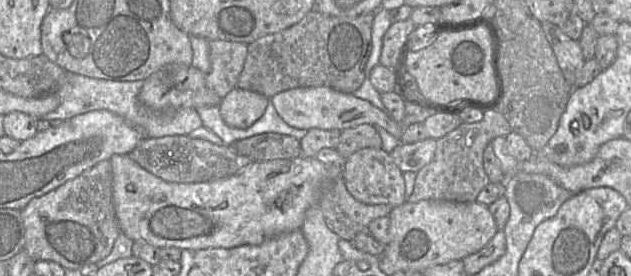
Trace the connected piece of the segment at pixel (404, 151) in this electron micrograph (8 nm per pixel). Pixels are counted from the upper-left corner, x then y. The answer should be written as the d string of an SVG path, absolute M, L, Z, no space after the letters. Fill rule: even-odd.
M427 138L409 144L399 143L390 155L403 173L417 173L433 160L437 146L436 140Z

